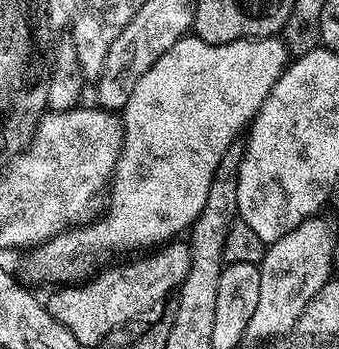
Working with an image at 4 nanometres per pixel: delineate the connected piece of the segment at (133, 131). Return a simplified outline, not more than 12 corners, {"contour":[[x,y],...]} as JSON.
{"contour":[[179,38],[134,84],[108,211],[29,253],[76,284],[183,235],[289,61]]}

